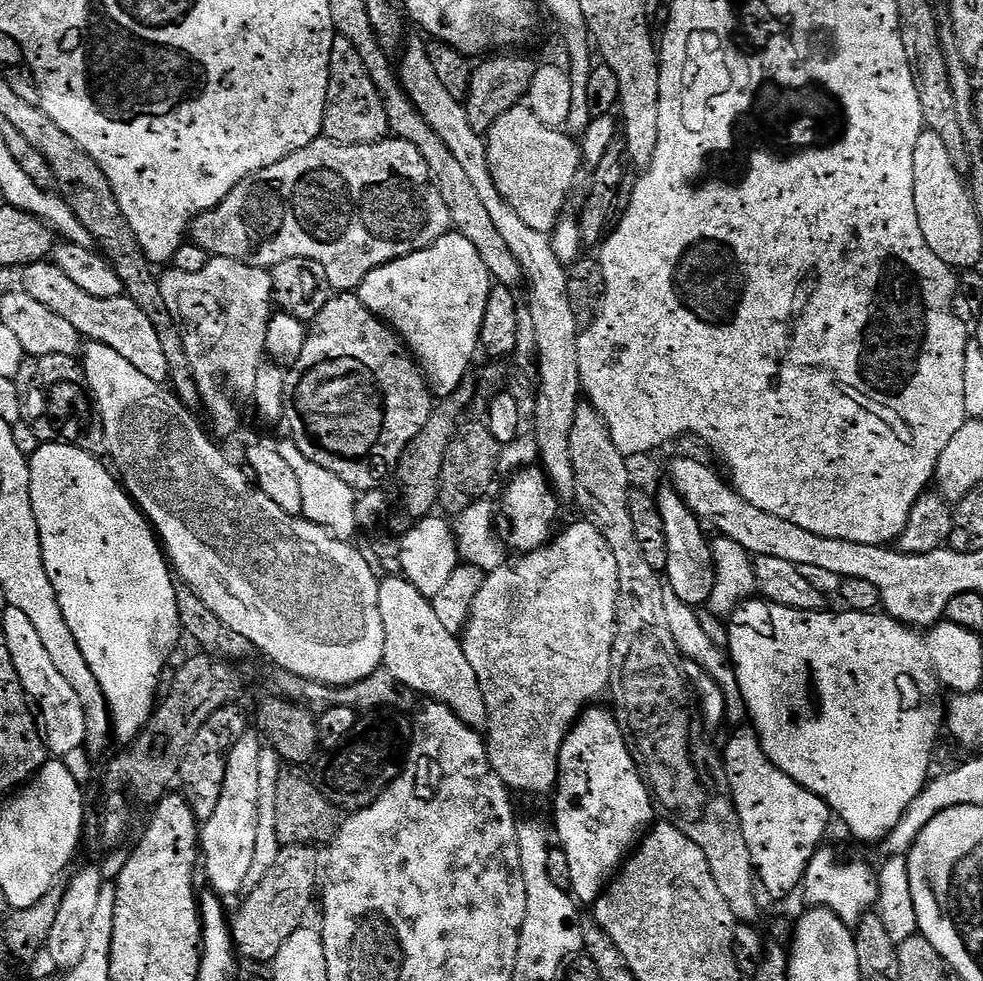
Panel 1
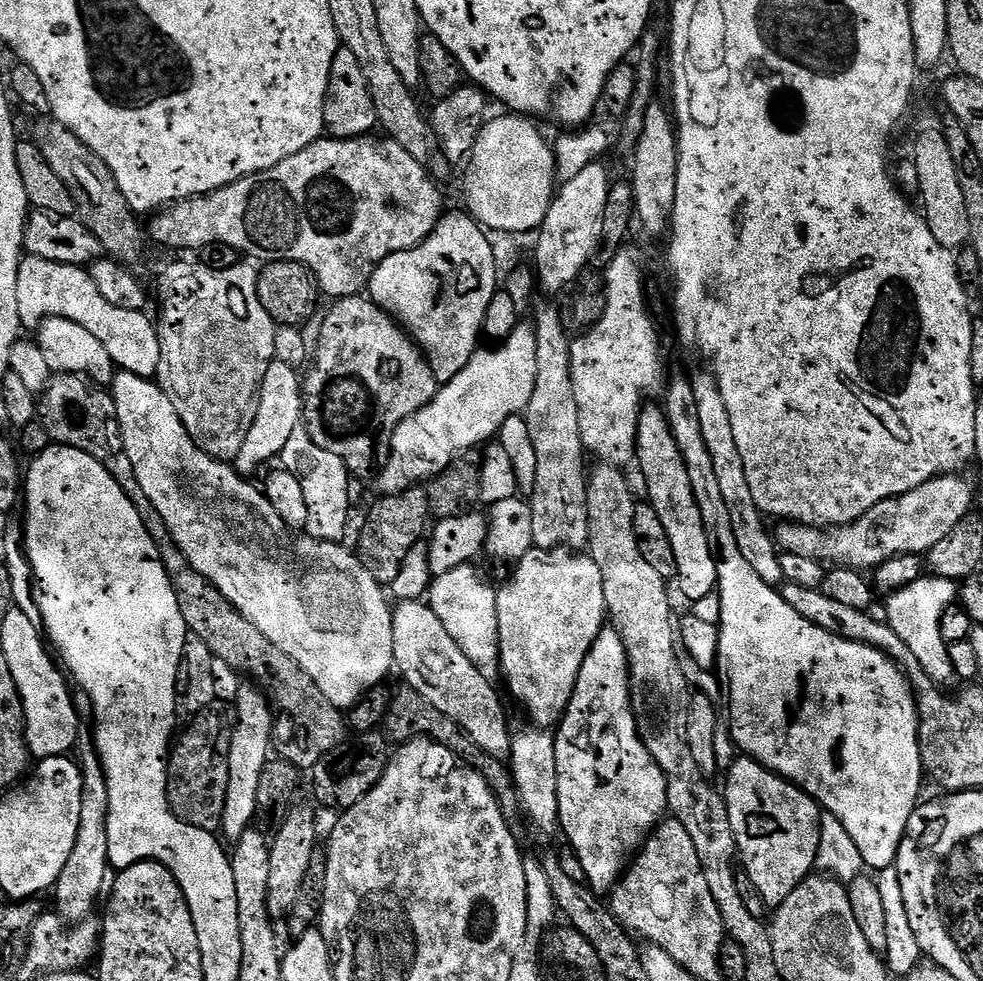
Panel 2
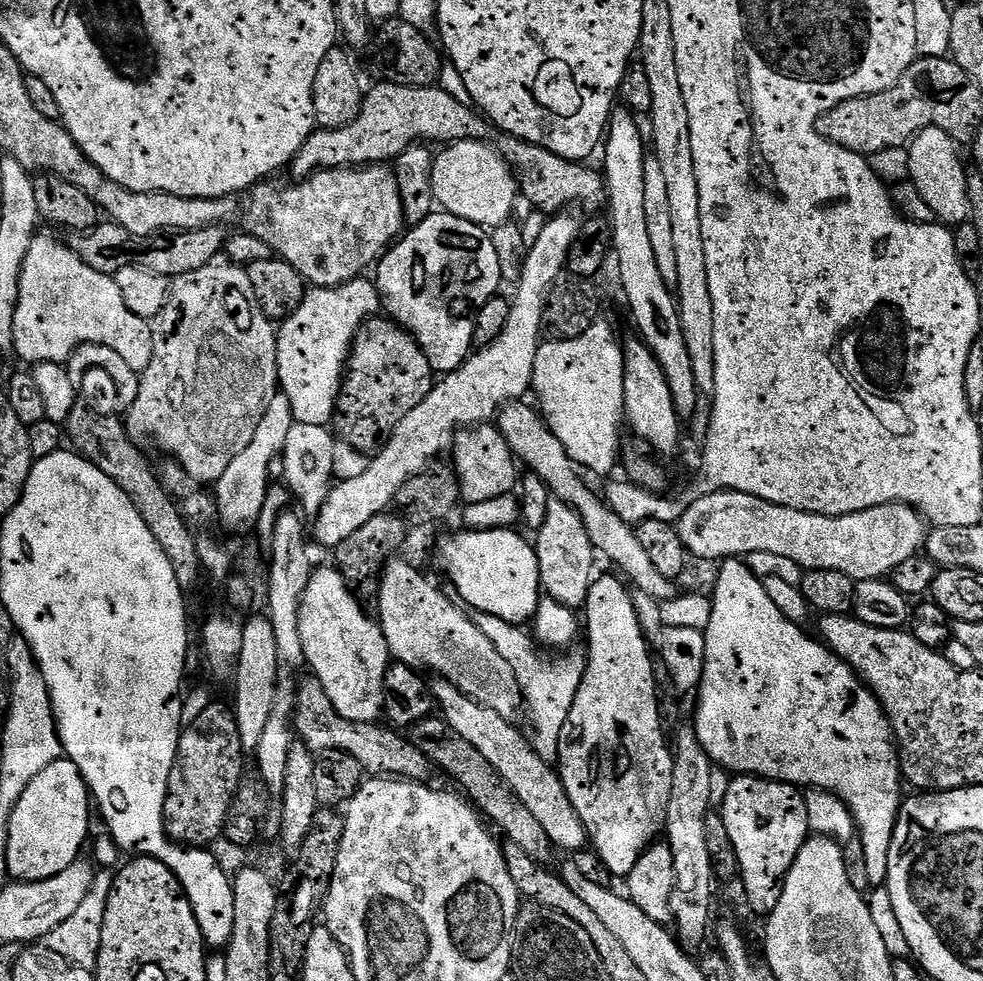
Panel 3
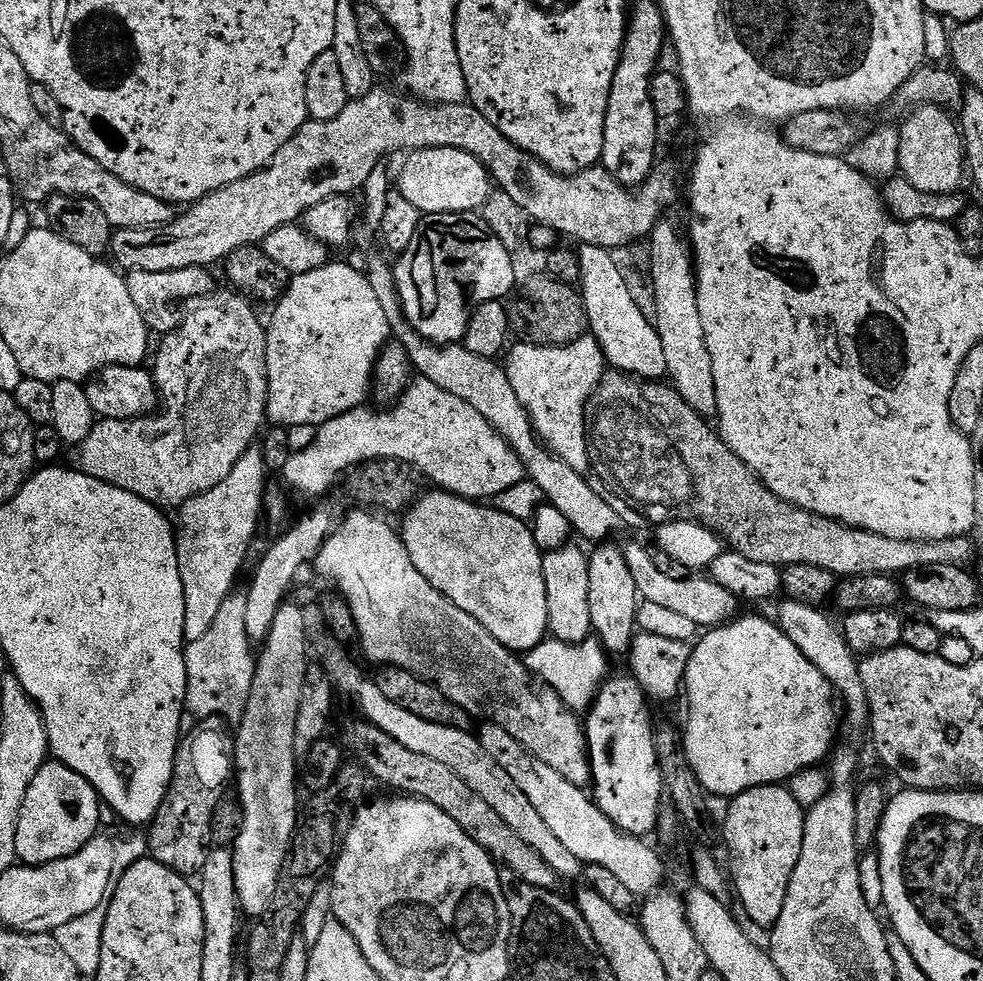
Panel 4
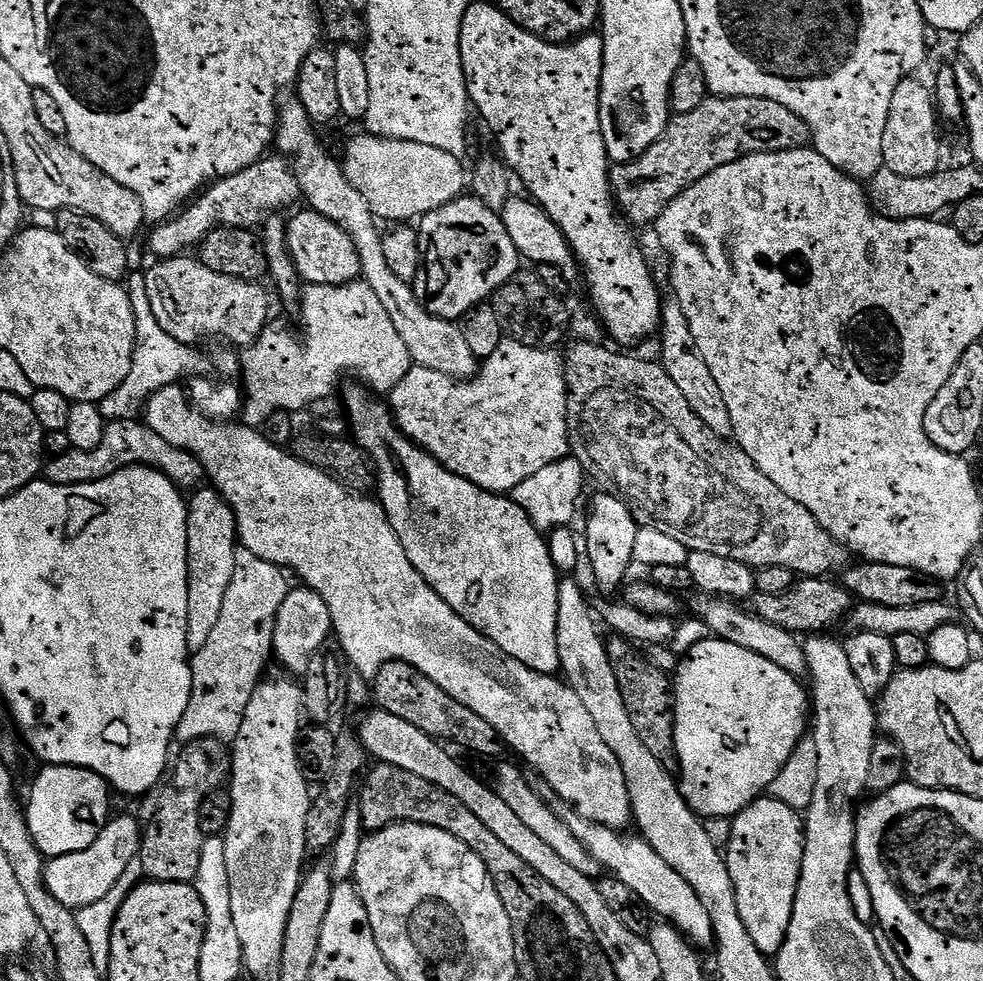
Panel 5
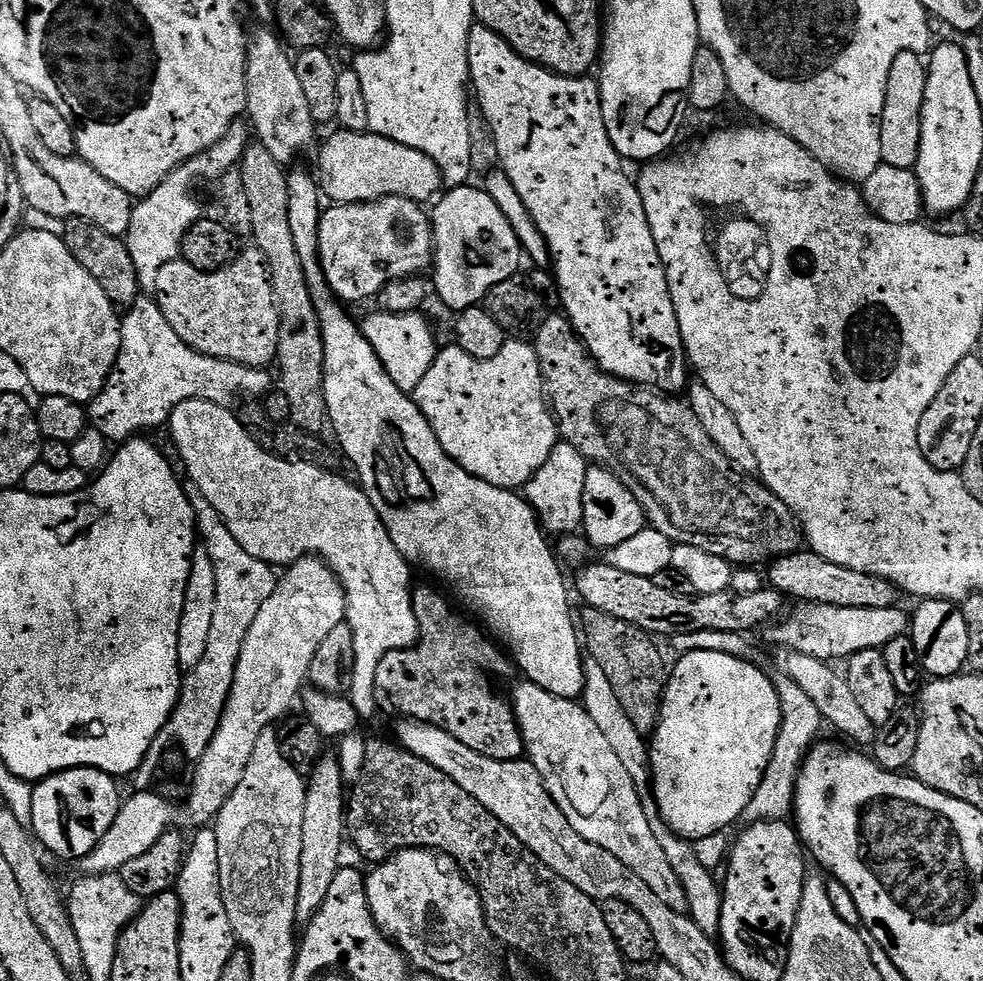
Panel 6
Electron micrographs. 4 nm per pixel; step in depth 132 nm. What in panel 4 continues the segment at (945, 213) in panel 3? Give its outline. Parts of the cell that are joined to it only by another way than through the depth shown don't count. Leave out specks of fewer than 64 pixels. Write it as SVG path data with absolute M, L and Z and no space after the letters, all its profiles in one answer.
M924 104L921 108L913 108L907 113L904 125L899 125L898 158L900 159L900 172L903 179L910 182L910 186L918 186L926 194L942 194L947 196L961 187L966 169L966 153L964 151L964 138L962 129L954 119L951 111L939 108L933 104Z

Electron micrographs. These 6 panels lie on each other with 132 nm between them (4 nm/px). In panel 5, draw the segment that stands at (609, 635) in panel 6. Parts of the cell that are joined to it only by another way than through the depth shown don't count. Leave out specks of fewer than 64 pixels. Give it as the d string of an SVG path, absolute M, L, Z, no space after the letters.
M609 637L606 643L608 657L622 690L626 712L638 738L645 744L646 750L658 762L662 762L662 766L668 771L675 771L679 767L675 730L675 687L669 673L654 665L639 647L623 637Z

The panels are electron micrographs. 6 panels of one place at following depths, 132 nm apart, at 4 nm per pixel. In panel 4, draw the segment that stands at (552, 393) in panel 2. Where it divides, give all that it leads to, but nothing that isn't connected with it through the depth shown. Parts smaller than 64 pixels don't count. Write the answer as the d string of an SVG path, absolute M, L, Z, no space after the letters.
M569 542L564 547L556 549L553 552L544 553L542 562L542 578L546 578L546 610L548 611L548 630L555 639L566 642L567 644L578 644L583 642L588 636L593 635L592 619L590 618L590 570L588 569L588 556L580 548L575 548L575 543Z

